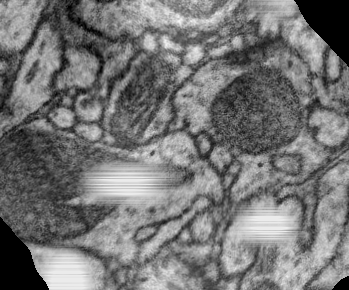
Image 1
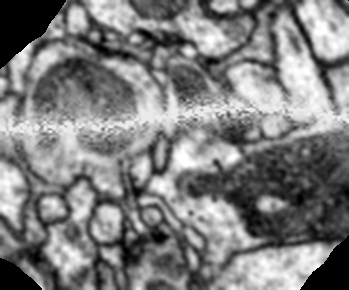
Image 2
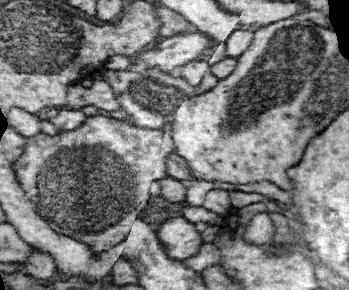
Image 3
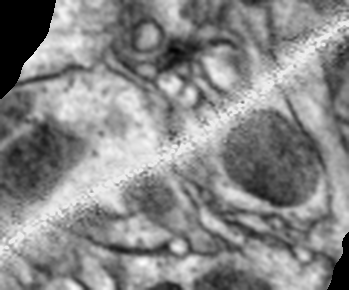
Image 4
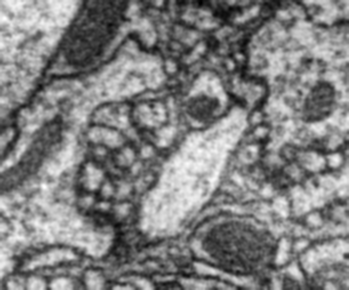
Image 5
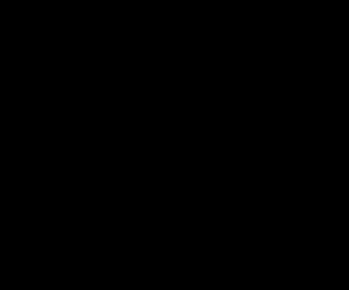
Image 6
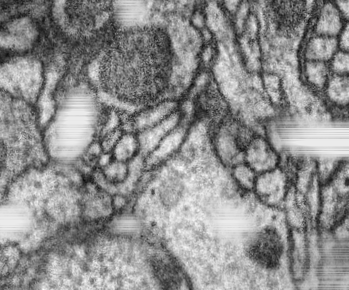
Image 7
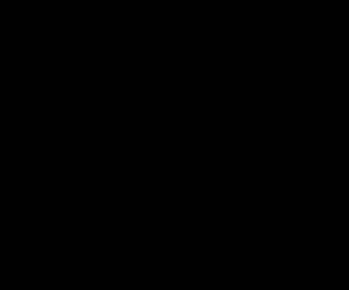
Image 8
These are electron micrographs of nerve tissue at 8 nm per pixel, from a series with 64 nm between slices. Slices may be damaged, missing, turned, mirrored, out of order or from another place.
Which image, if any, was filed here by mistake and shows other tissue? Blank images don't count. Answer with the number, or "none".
5

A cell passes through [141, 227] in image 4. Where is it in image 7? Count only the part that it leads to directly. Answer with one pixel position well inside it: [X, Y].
[246, 94]

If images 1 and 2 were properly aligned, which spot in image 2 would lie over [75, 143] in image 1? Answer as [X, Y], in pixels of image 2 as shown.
[291, 142]

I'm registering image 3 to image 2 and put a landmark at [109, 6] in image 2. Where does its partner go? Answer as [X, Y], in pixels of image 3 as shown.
[33, 92]

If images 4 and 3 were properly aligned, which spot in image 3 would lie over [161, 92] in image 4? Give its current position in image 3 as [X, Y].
[218, 187]

